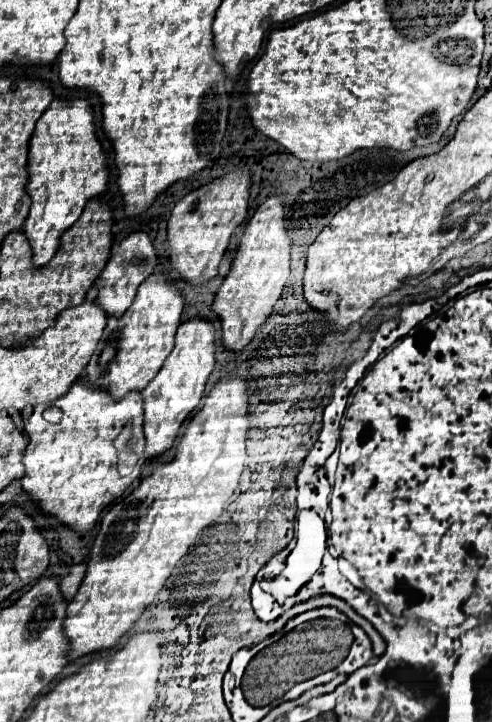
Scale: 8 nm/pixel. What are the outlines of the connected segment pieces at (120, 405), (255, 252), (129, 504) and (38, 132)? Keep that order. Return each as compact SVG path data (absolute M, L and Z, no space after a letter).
M79 378L73 384L73 390L69 390L61 400L57 400L50 407L41 404L33 410L29 422L25 424L25 434L29 436L29 444L23 452L23 464L25 464L25 476L21 478L21 488L29 496L31 502L39 504L39 510L45 516L57 518L61 524L75 532L89 532L95 528L99 514L117 500L139 476L139 466L129 476L119 476L117 472L117 448L115 438L123 432L123 428L131 428L131 440L129 446L141 456L145 448L145 434L143 434L143 416L141 416L141 396L139 392L131 392L125 396L125 400L115 402L107 392L91 388Z
M269 196L247 222L239 250L231 264L231 272L223 280L213 302L213 312L221 320L225 350L243 350L253 340L259 326L273 314L273 306L281 298L287 284L289 252L291 240L285 228L283 202L279 196Z
M239 378L217 382L211 394L205 398L205 406L189 422L185 436L179 442L175 460L169 464L157 464L155 472L149 478L141 480L135 492L125 496L103 516L101 530L93 542L91 556L87 560L87 574L75 598L67 604L67 618L63 620L63 632L69 638L69 662L93 652L115 648L119 640L139 620L143 610L153 604L157 592L163 588L177 562L195 544L199 532L211 526L221 516L243 472L245 438L249 430L247 400L247 382Z
M53 100L39 118L33 138L29 142L27 158L27 194L33 204L25 220L23 234L33 250L35 268L47 266L59 248L61 234L77 222L85 204L97 198L107 186L107 156L95 138L93 112L87 100Z

